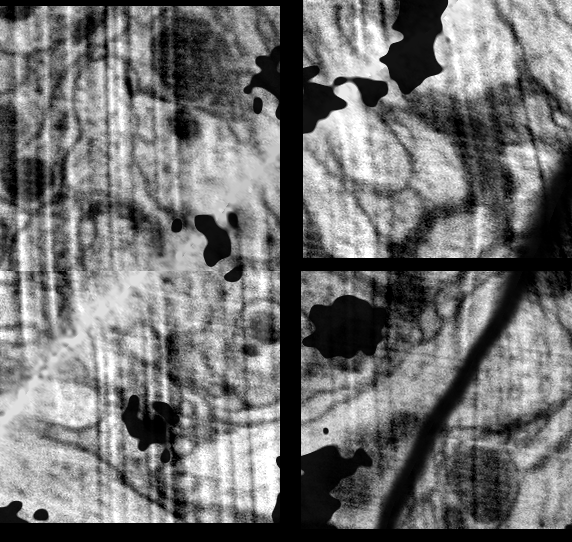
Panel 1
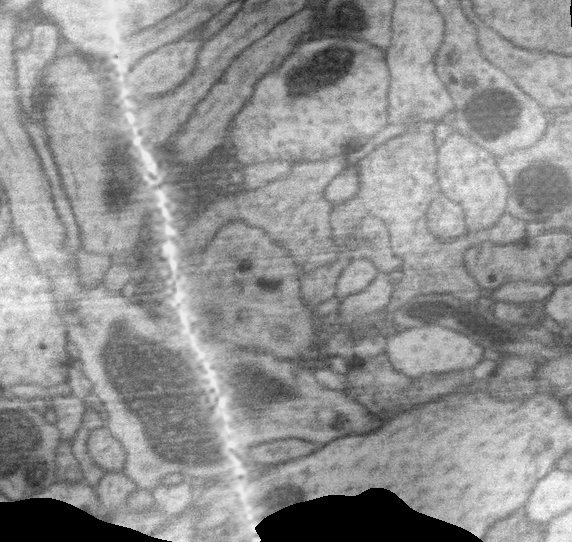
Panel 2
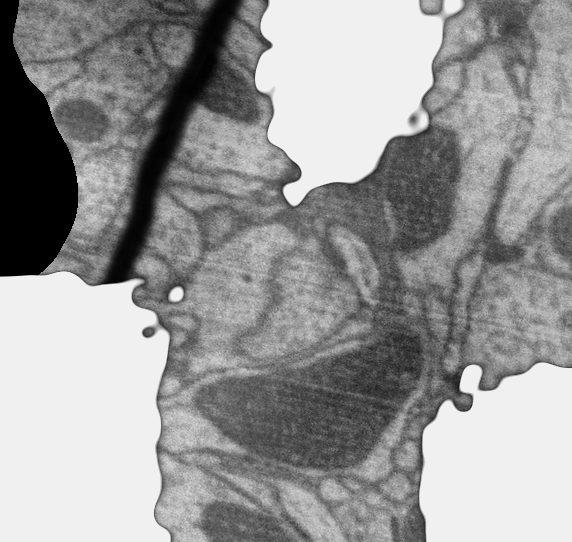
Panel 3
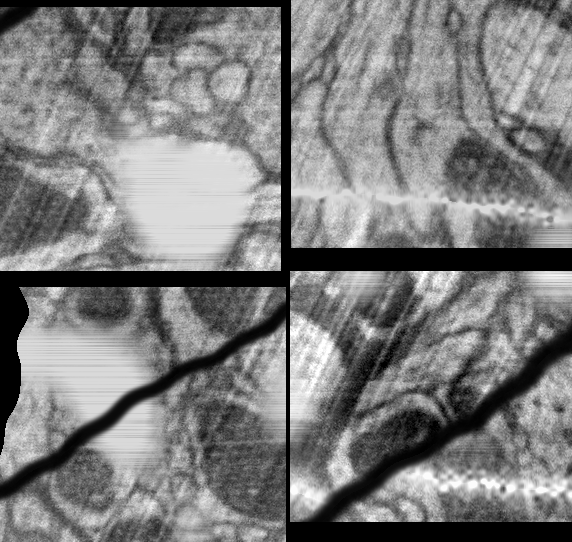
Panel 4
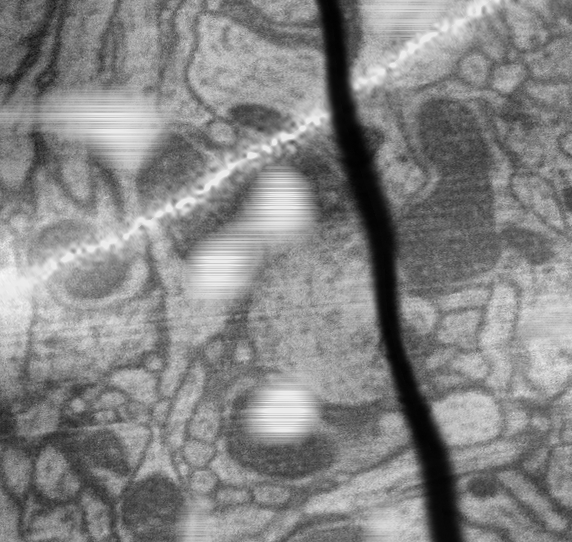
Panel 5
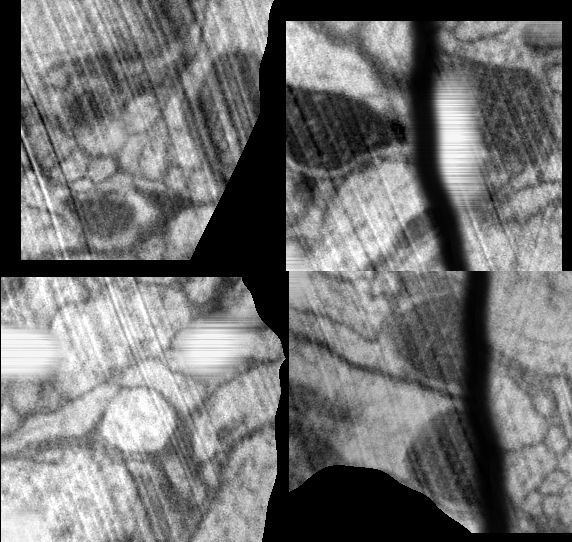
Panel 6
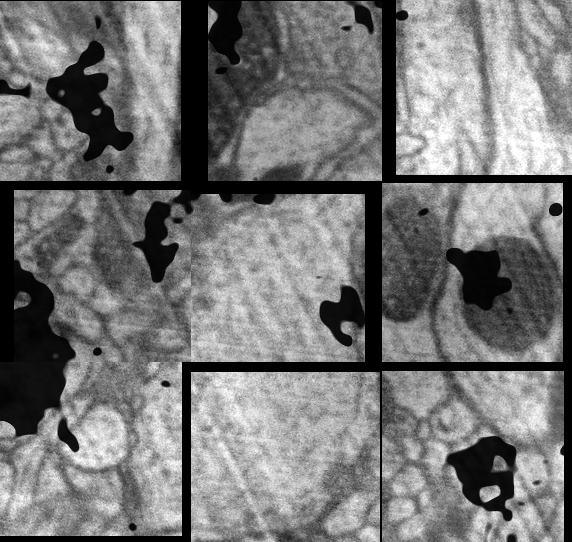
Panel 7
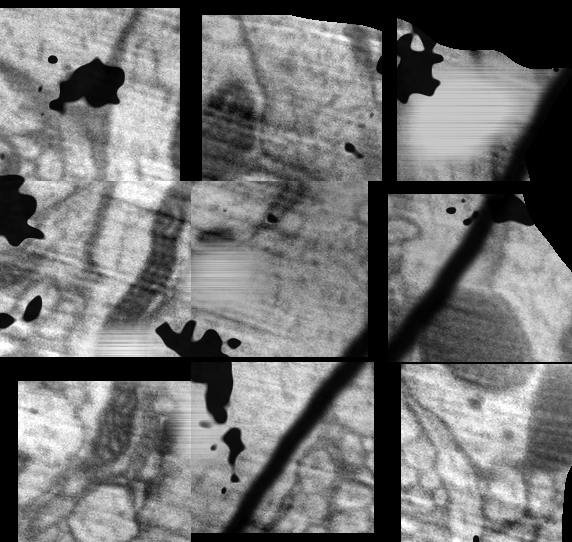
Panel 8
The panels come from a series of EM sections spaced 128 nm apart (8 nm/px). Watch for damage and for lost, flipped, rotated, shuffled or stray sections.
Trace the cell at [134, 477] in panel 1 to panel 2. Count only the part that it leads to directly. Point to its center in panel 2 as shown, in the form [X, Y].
[374, 382]

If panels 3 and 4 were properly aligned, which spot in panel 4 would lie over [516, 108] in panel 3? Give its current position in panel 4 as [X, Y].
[406, 120]

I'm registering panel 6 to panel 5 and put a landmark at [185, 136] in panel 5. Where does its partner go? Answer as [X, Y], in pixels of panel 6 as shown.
[382, 310]

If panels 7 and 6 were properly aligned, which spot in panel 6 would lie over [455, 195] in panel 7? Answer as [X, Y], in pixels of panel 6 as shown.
[396, 374]

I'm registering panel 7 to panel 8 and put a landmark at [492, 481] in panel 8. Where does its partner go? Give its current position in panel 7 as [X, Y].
[511, 439]

